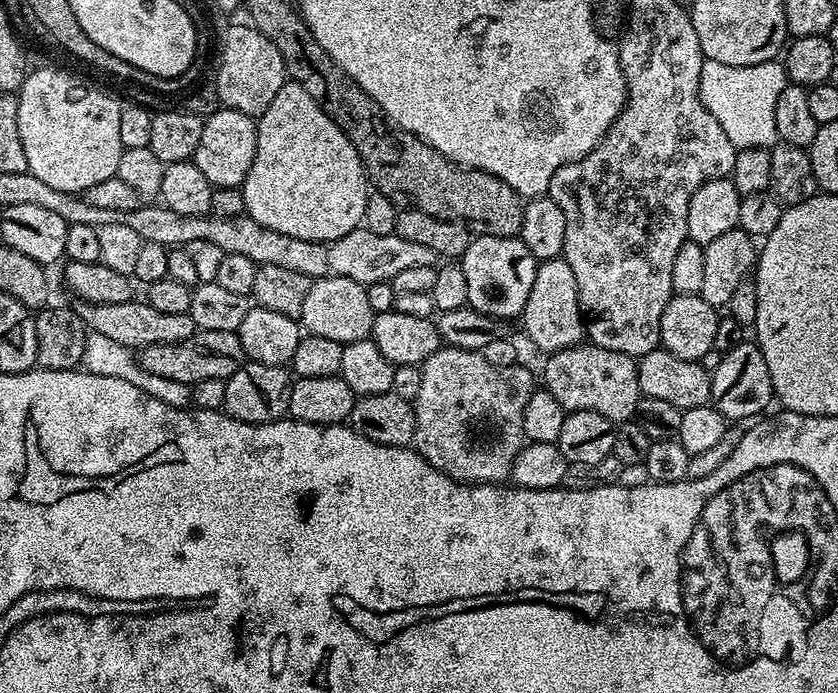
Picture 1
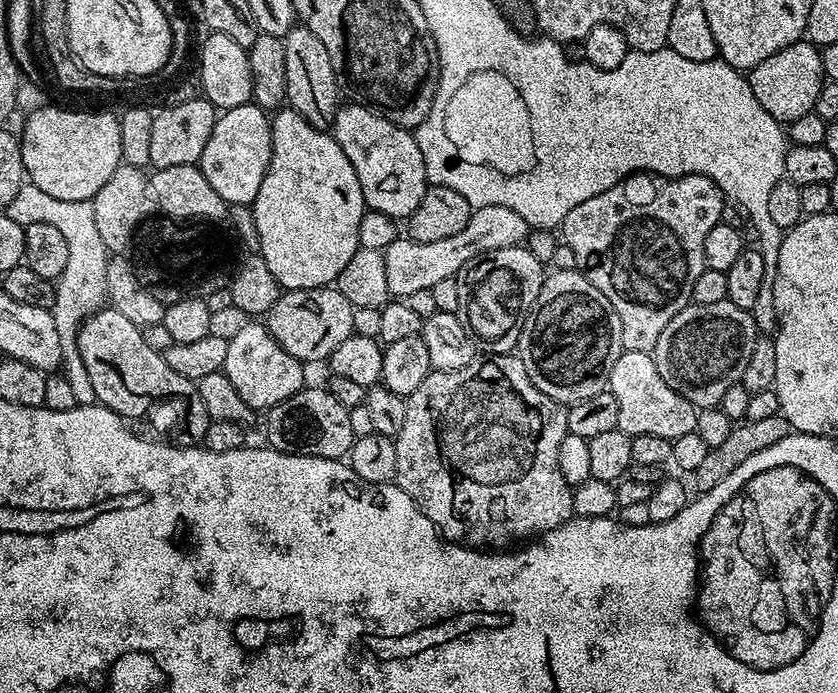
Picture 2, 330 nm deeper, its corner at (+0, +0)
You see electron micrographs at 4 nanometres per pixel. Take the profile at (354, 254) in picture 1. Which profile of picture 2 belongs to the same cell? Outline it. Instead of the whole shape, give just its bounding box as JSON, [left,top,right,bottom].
[384,206,529,298]

